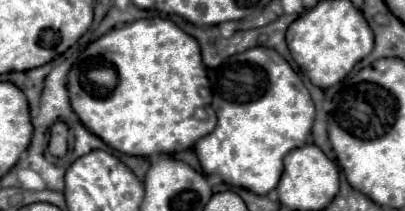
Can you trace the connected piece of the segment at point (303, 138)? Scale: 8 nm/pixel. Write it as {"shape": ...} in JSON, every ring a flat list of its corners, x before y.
{"shape":[[252,47,244,53,232,55,220,67,208,71,218,123,216,129,198,139,194,151,200,157,202,169,218,173,226,183,244,187,256,195,270,193,284,169,284,155,296,147,306,145,312,123,314,103,292,69,290,91,290,65,272,49]]}

